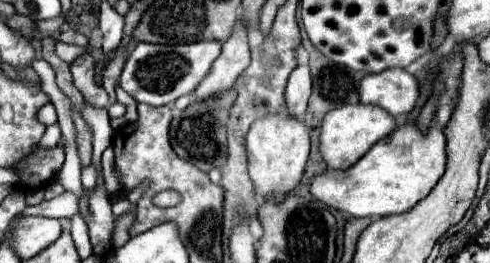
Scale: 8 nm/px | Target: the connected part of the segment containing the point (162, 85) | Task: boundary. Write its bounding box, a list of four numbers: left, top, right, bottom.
[120,41,222,107]

